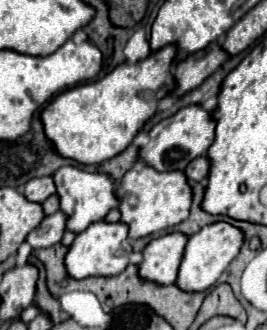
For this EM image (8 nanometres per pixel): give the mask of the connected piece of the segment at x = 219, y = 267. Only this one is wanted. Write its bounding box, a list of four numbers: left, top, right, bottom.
[176,222,244,292]

